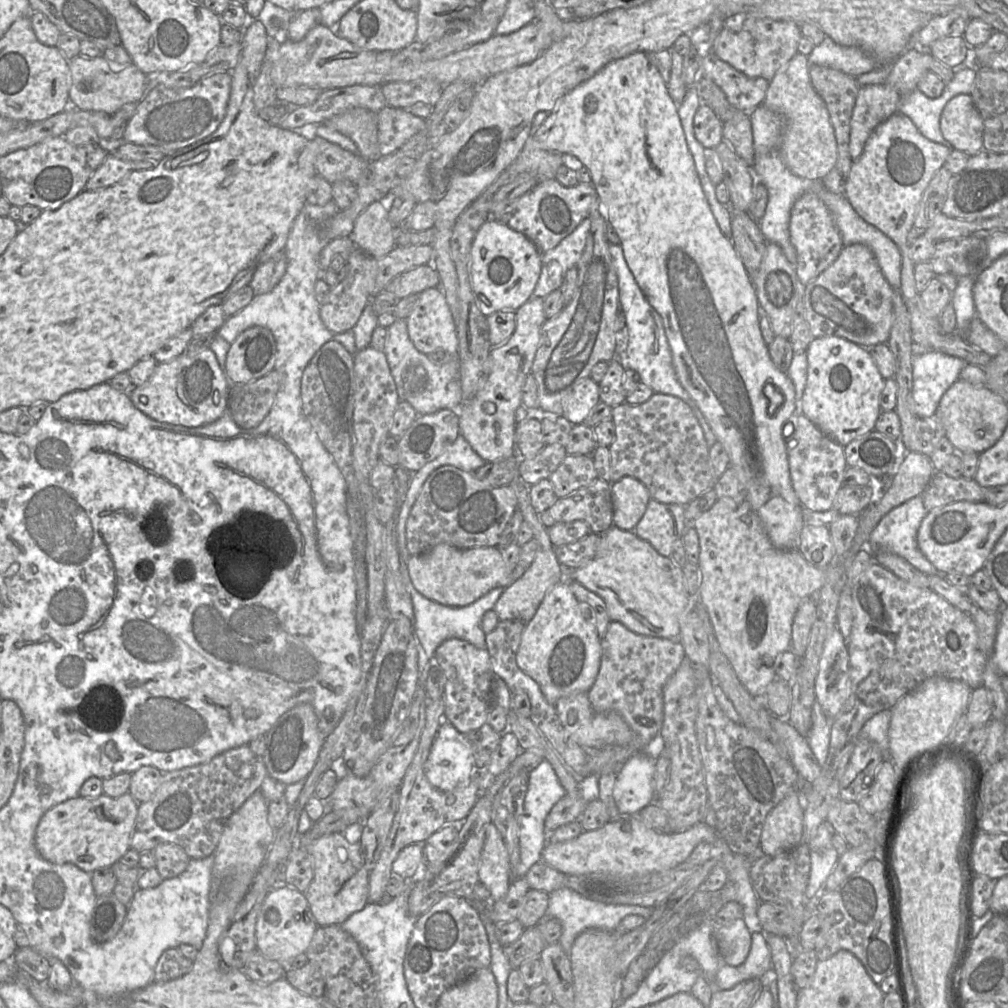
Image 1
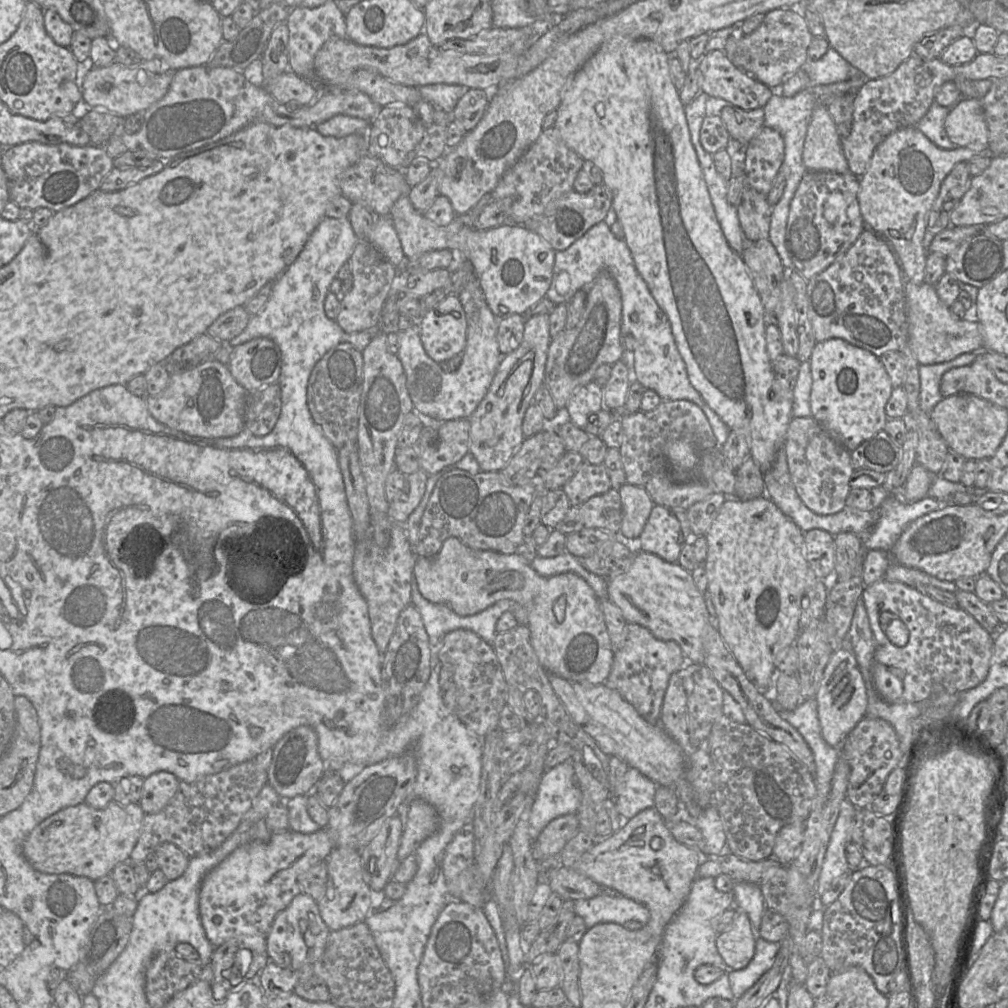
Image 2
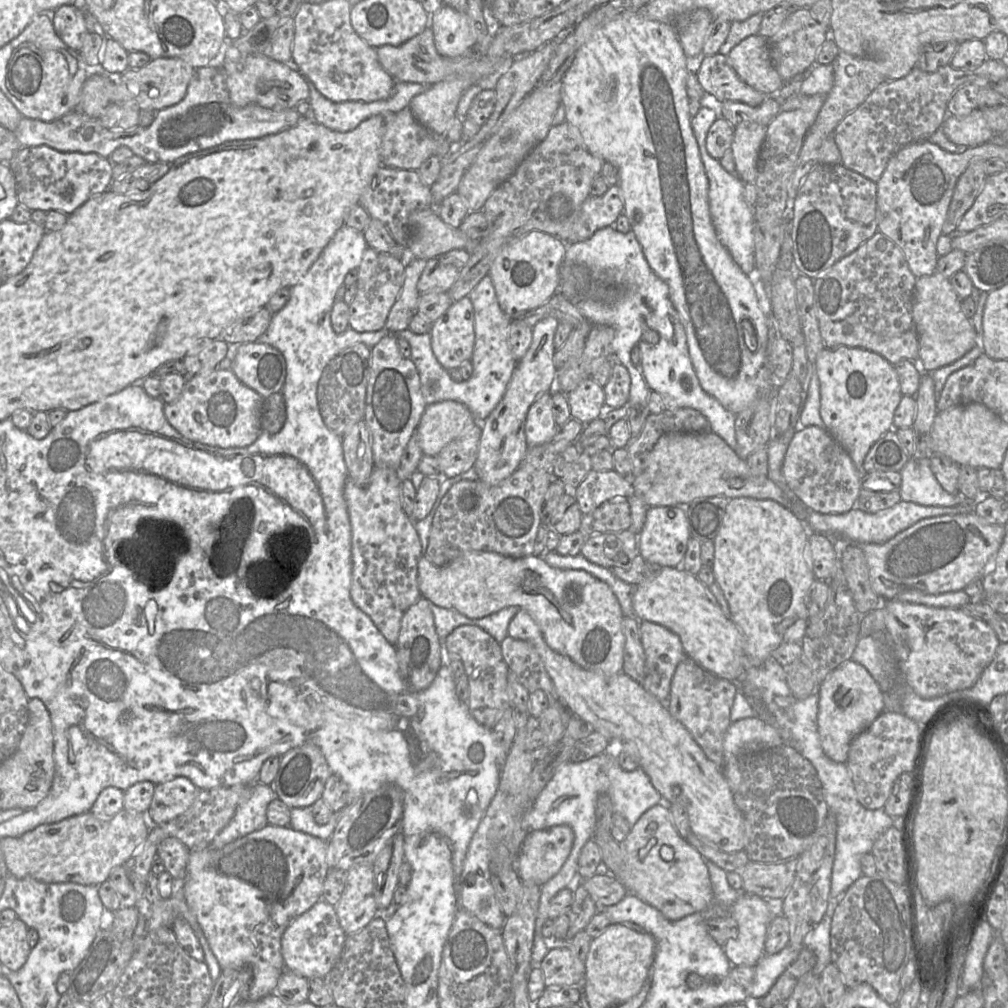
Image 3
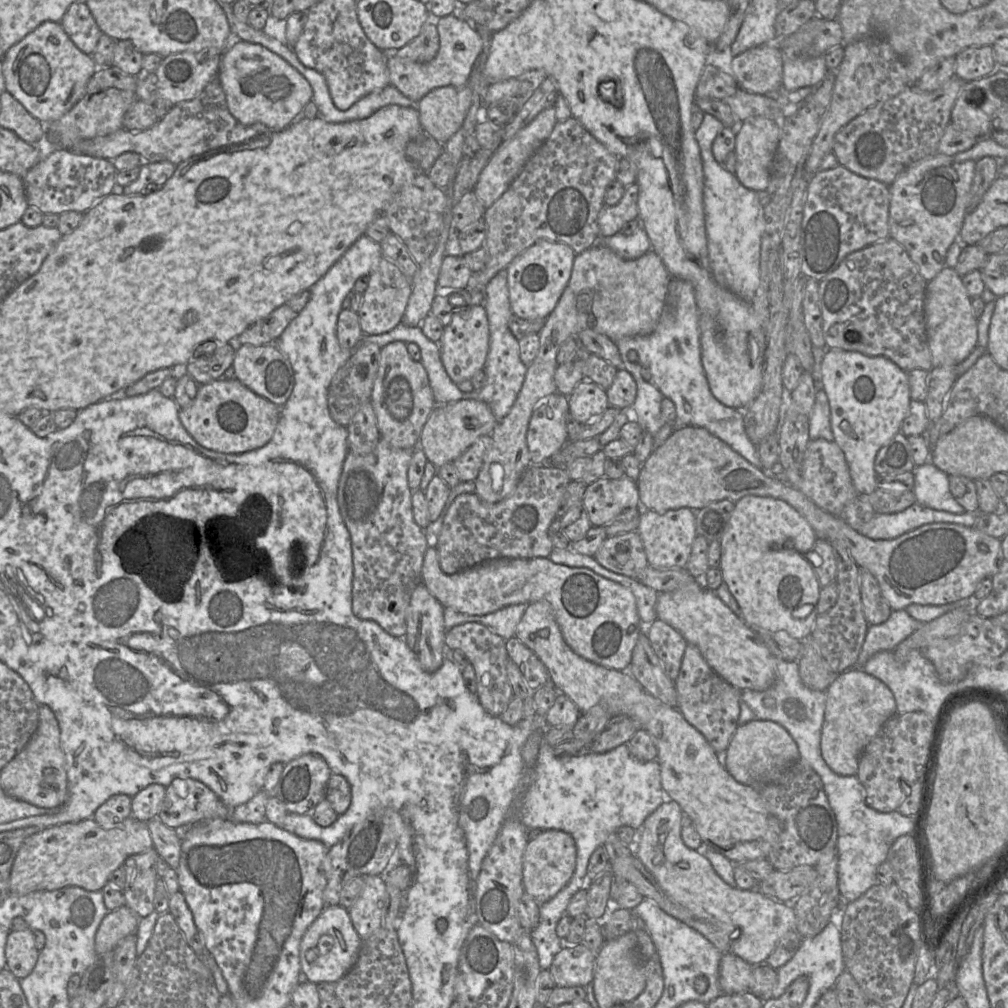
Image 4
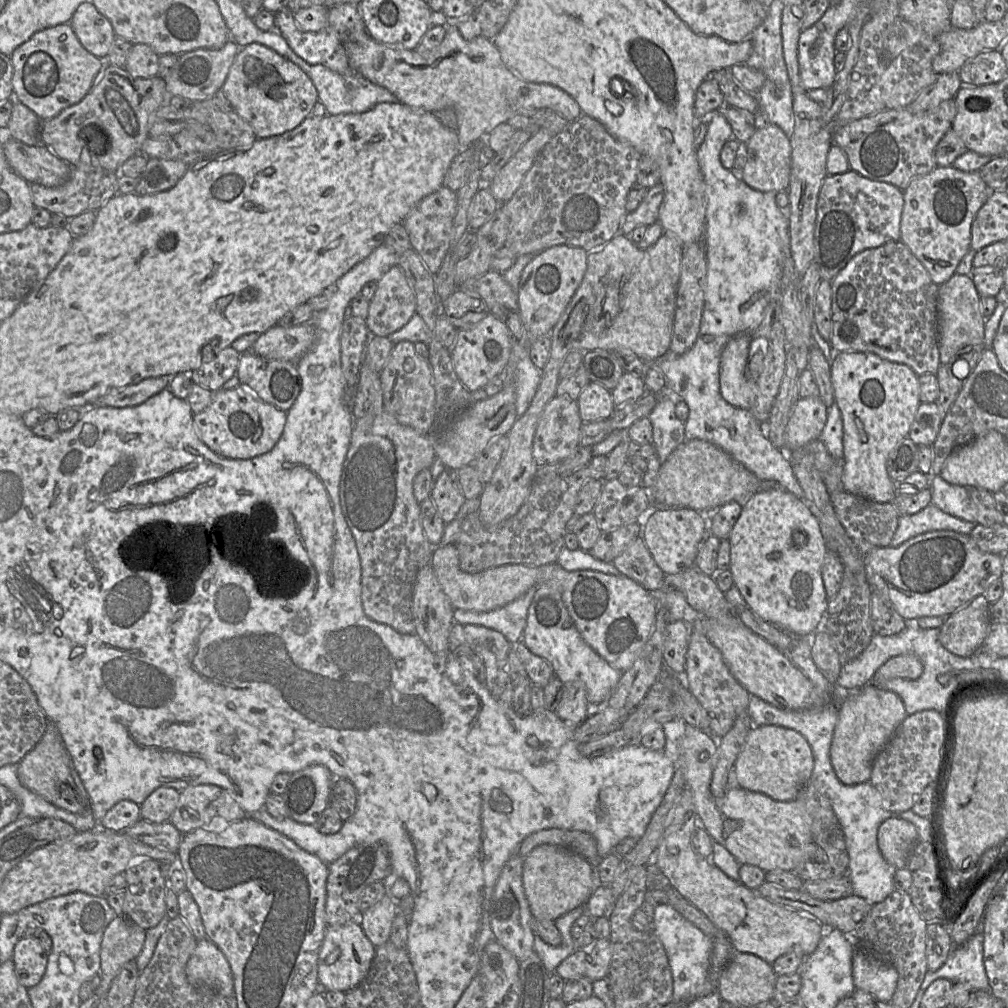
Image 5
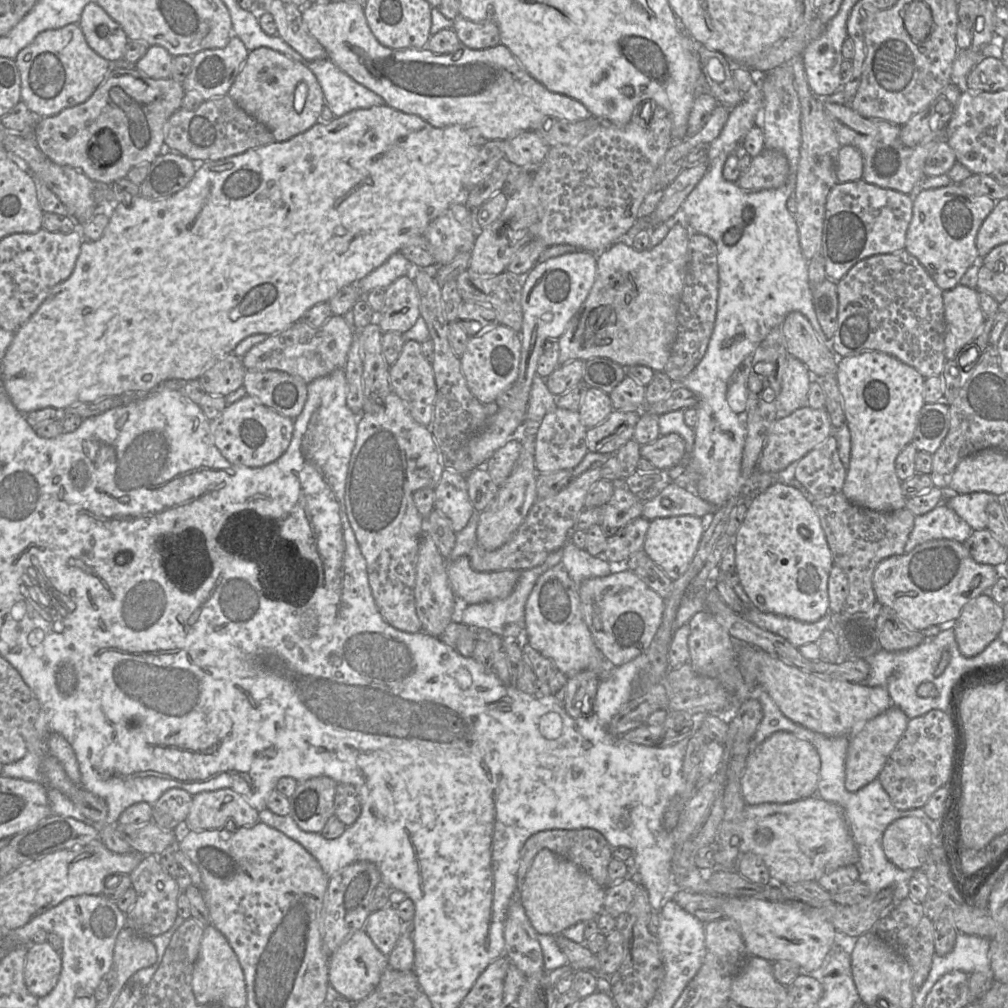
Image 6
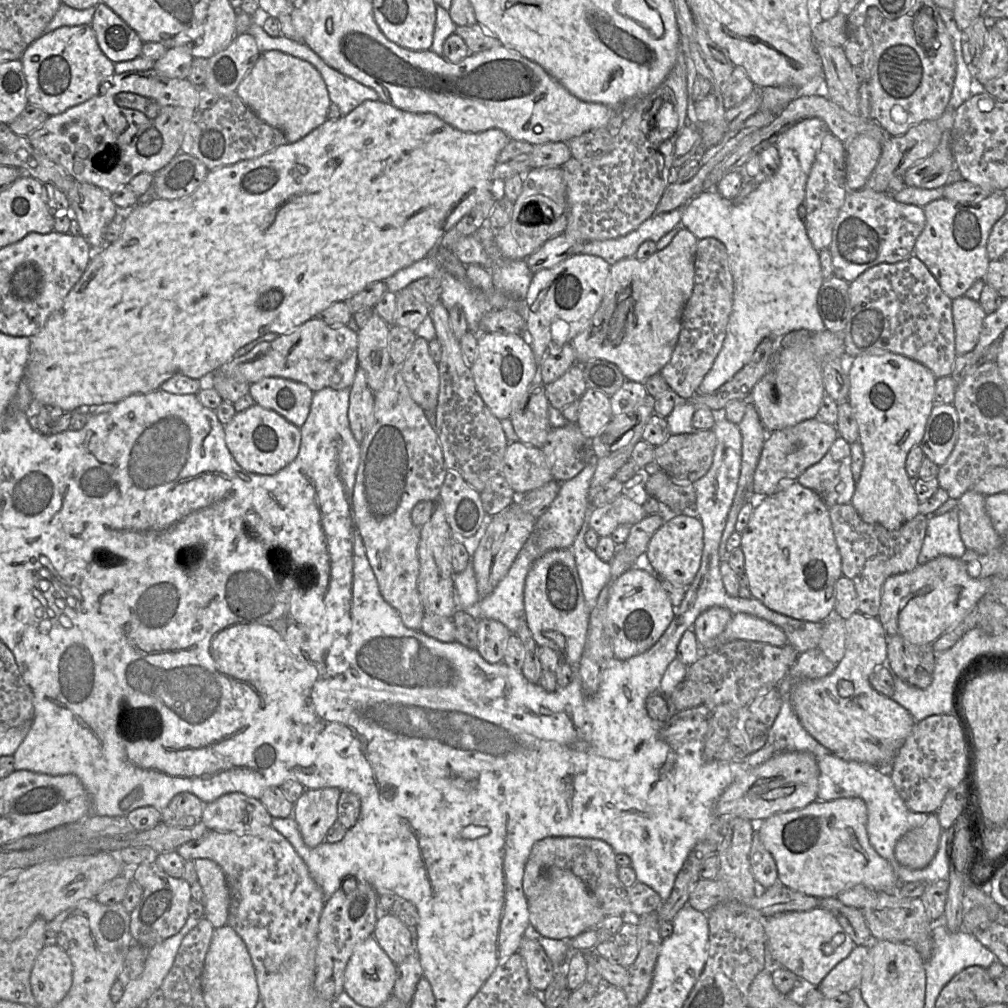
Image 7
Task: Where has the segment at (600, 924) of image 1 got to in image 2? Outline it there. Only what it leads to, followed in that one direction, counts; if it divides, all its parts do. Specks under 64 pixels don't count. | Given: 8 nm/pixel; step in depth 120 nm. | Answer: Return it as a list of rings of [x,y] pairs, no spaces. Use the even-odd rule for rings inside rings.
[[[603,891],[602,894],[591,899],[574,900],[573,908],[576,916],[579,916],[584,920],[587,929],[600,923],[616,923],[624,925],[631,920],[641,922],[645,925],[650,920],[650,911],[645,905],[614,891]]]

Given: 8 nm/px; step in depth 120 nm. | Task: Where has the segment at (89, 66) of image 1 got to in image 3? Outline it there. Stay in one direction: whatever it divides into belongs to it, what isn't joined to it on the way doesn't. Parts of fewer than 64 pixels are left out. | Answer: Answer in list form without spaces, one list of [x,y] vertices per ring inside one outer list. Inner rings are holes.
[[[156,58],[139,69],[128,68],[122,73],[109,73],[116,84],[114,101],[134,101],[140,109],[161,110],[179,103],[186,95],[194,68],[180,58]]]

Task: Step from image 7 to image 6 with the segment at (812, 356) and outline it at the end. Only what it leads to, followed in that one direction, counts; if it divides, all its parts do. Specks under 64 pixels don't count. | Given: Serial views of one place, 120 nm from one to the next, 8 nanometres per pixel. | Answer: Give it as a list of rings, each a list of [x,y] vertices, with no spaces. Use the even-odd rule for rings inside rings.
[[[788,356],[777,401],[777,418],[808,406],[808,391],[813,378],[803,362],[794,356]]]

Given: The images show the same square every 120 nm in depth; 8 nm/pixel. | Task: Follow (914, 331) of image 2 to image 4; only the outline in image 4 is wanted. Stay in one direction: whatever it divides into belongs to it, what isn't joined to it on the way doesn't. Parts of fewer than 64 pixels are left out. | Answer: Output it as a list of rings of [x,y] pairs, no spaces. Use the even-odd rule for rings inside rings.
[[[944,267],[932,280],[927,281],[924,299],[924,320],[933,368],[956,366],[977,345],[977,318],[960,276],[954,268]]]

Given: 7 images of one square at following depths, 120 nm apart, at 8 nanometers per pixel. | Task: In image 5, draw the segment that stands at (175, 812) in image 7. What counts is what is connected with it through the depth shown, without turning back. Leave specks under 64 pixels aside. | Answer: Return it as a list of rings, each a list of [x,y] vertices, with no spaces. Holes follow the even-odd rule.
[[[172,787],[156,788],[140,805],[141,818],[153,823],[168,822],[179,797],[180,792]]]

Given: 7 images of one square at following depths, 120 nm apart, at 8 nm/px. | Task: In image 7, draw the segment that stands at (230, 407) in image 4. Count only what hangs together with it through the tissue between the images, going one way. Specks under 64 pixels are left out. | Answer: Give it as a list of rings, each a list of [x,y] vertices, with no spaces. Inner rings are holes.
[[[255,403],[244,411],[236,412],[232,420],[224,425],[224,440],[229,452],[244,470],[273,475],[297,457],[301,431],[280,414]]]

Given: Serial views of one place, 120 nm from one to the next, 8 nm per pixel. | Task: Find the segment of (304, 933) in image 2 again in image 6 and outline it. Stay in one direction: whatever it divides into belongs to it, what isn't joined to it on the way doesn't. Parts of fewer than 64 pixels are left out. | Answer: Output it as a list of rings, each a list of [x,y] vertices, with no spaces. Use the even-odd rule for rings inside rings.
[[[364,929],[353,932],[334,952],[328,954],[329,984],[353,1004],[367,997],[388,966],[388,957],[373,943]]]

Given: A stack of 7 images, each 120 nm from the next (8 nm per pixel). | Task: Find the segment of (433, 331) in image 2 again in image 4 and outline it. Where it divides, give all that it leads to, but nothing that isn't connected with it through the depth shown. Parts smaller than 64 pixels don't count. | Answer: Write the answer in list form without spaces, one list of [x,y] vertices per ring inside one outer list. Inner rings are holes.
[[[476,304],[465,311],[453,315],[451,322],[444,326],[443,335],[438,343],[442,364],[456,383],[469,380],[479,370],[483,370],[489,351],[489,324],[483,305]]]

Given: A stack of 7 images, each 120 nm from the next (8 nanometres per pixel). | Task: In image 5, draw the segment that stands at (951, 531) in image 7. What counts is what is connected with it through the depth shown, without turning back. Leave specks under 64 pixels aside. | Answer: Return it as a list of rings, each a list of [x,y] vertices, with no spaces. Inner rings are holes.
[[[929,504],[915,514],[900,515],[890,546],[897,547],[917,535],[937,530],[951,530],[969,535],[976,524],[959,519]]]

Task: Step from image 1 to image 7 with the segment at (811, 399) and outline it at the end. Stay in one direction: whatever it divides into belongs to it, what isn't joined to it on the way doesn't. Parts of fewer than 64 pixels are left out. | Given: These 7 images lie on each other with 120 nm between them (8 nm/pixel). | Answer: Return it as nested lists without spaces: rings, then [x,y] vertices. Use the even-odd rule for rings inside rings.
[[[873,350],[870,354],[853,359],[849,379],[848,403],[858,423],[859,442],[864,452],[861,475],[855,485],[851,504],[864,522],[896,530],[919,513],[920,501],[915,493],[913,480],[906,472],[906,459],[911,448],[919,445],[923,439],[927,420],[934,407],[938,378],[920,362],[885,350]]]

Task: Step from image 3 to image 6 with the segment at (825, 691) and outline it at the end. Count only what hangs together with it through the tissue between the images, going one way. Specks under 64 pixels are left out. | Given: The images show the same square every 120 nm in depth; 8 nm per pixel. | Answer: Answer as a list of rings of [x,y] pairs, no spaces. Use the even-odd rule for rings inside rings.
[[[894,705],[867,721],[853,735],[849,735],[850,739],[845,761],[845,787],[849,792],[857,792],[875,779],[878,779],[888,757],[905,732],[908,721],[909,719],[905,713]]]

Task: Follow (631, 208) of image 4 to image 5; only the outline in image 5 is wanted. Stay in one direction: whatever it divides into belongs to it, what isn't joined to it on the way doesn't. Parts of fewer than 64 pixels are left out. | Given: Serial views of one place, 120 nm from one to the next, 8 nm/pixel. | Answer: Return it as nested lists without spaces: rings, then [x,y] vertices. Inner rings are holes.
[[[658,182],[648,188],[646,195],[639,206],[628,212],[621,227],[624,235],[629,235],[638,226],[649,226],[658,221],[659,209],[664,199],[664,186]]]

